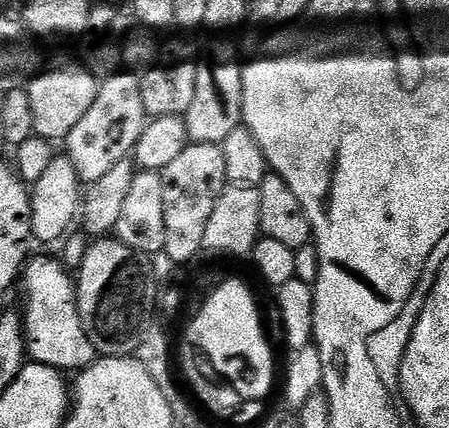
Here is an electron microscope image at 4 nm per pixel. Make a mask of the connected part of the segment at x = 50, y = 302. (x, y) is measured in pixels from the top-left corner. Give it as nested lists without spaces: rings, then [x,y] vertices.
[[[34,257],[26,262],[21,273],[23,297],[27,300],[27,309],[22,310],[27,356],[36,365],[48,365],[60,371],[82,371],[95,362],[97,354],[81,323],[76,282],[62,260]]]

